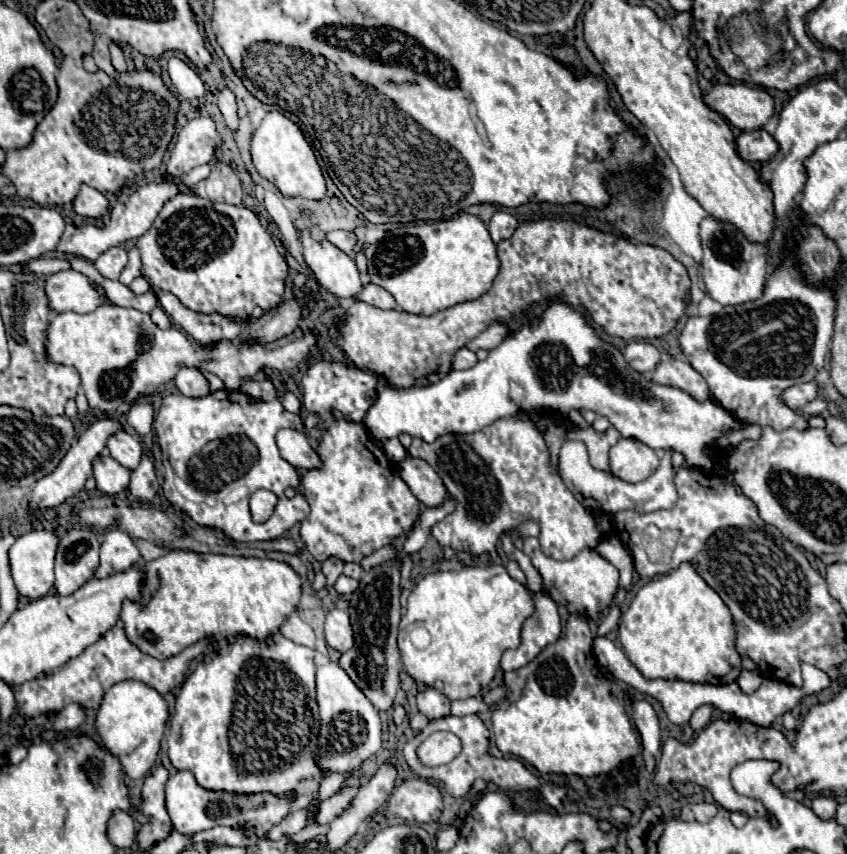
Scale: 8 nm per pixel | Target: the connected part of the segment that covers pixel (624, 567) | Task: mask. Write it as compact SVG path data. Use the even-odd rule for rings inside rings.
M608 534L602 544L598 544L596 552L600 556L604 556L610 564L614 564L620 572L620 586L622 588L628 588L630 582L632 582L632 572L634 572L634 562L632 562L632 556L628 552L628 548L618 540L618 536L614 534Z

